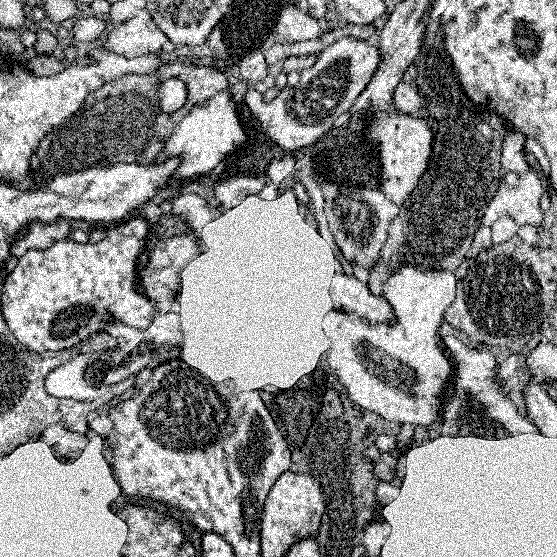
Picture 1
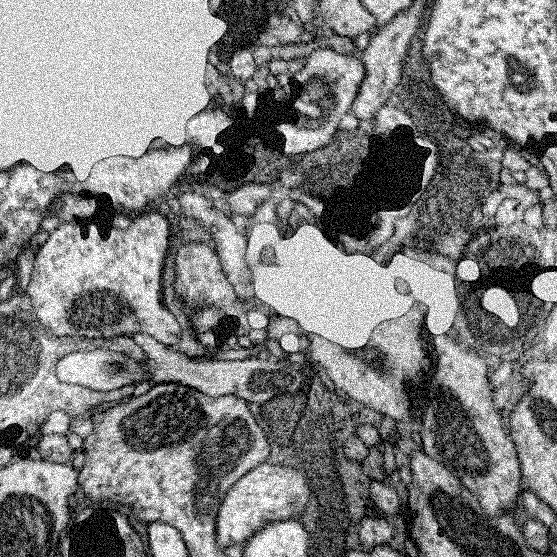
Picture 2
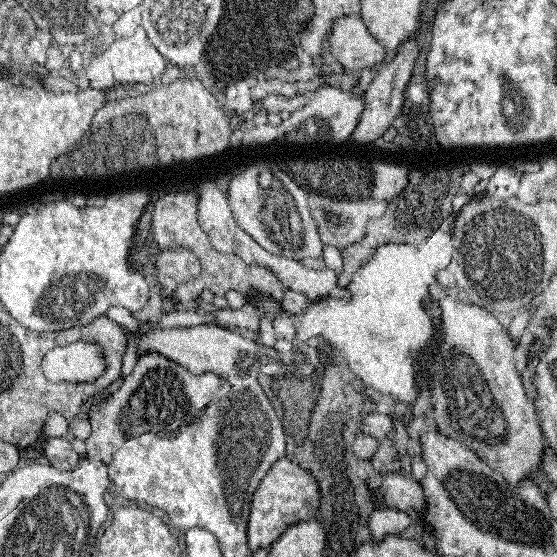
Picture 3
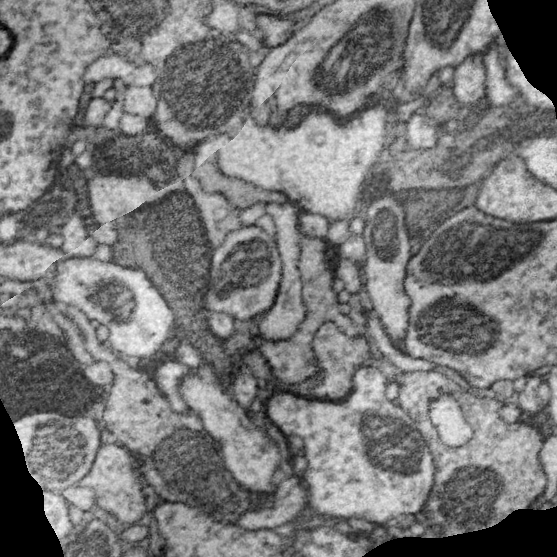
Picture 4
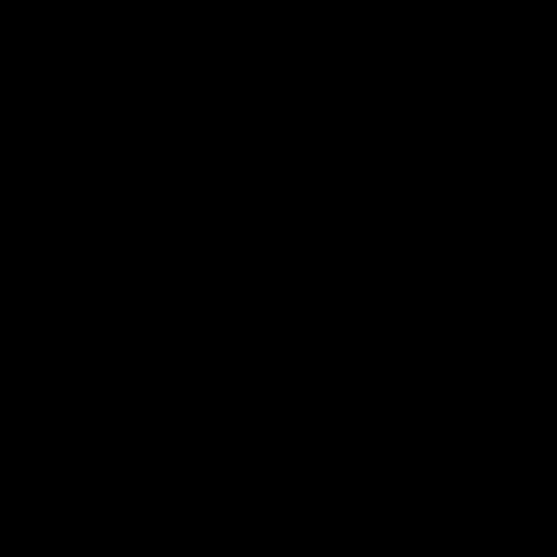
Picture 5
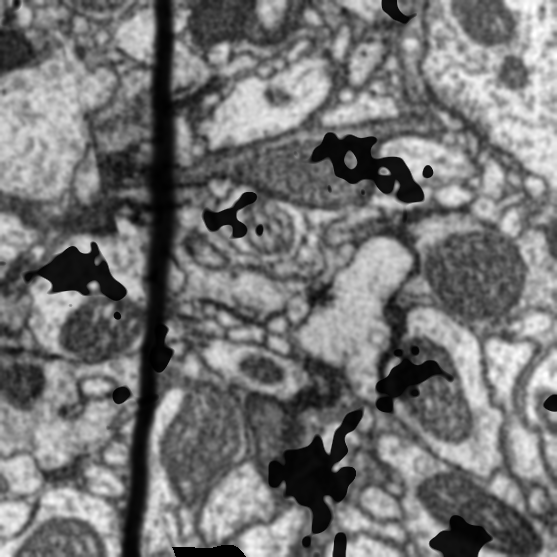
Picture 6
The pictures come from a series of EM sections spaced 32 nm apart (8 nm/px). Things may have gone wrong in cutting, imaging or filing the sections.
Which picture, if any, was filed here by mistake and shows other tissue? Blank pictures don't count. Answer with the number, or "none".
none

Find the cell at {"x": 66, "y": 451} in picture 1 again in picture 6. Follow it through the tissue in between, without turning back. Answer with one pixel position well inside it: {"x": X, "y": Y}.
{"x": 102, "y": 482}

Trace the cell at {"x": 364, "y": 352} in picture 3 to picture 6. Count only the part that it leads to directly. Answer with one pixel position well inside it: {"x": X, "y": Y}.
{"x": 351, "y": 332}

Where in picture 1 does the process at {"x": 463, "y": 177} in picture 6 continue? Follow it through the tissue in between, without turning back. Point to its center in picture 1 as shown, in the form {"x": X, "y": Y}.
{"x": 405, "y": 144}

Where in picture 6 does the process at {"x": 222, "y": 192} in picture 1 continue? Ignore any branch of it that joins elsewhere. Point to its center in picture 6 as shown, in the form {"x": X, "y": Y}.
{"x": 220, "y": 186}

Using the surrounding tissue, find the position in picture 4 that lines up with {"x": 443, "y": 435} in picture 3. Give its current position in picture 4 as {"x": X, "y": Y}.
{"x": 402, "y": 63}

